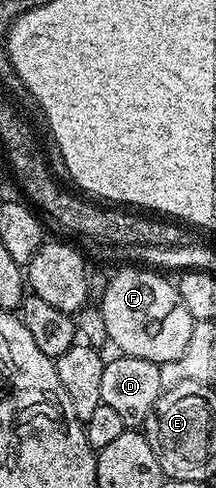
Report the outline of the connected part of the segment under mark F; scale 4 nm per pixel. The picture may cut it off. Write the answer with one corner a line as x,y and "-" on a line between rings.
120,265
115,270
116,272
109,277
108,284
105,285
104,292
98,300
102,321
106,321
108,343
116,346
115,350
119,354
142,357
142,361
154,361
161,364
180,357
192,336
194,320
190,317
190,309
182,305
182,297
178,293
175,282
167,274
156,269
149,269
144,265

